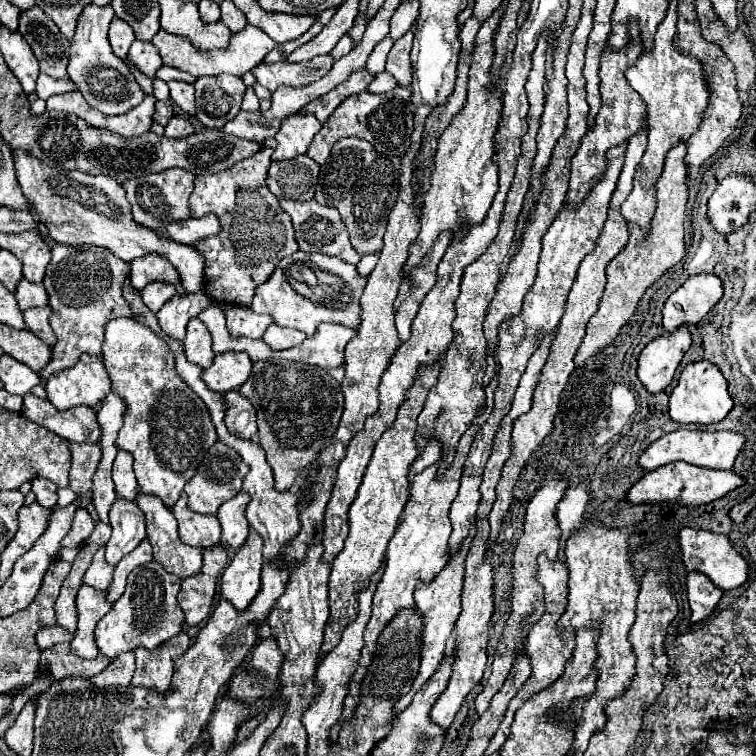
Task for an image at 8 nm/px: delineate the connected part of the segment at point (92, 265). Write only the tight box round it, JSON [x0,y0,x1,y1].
[38,244,132,386]

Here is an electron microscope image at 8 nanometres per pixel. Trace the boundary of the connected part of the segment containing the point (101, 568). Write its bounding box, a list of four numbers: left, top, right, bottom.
[84,548,114,590]

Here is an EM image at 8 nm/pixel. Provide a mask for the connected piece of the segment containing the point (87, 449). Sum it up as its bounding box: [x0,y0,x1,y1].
[70,442,100,508]

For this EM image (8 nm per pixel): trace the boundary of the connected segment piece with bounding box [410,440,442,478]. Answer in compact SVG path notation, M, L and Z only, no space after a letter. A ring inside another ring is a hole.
M430 440L430 442L426 444L424 452L420 454L420 458L416 458L416 460L414 460L414 464L410 466L410 478L412 478L414 474L422 472L424 468L428 468L430 464L434 464L434 462L440 458L440 454L442 454L442 450L440 450L440 444L438 444L436 440Z

